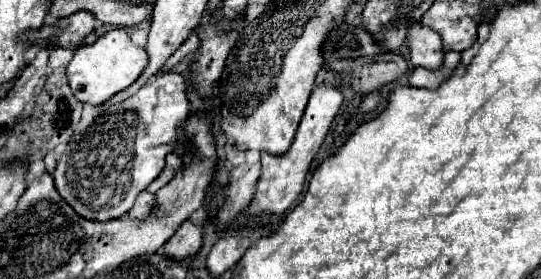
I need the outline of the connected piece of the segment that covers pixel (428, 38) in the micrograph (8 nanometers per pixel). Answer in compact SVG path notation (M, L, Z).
M414 23L410 27L410 37L408 37L408 49L410 49L410 63L414 67L424 67L424 69L438 69L442 65L442 41L438 33L432 29L426 29L420 23Z

